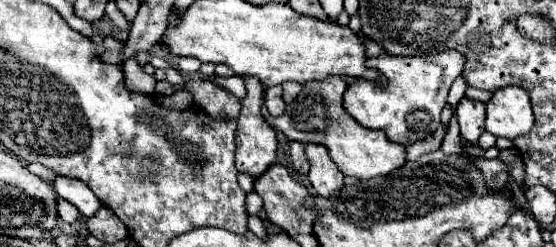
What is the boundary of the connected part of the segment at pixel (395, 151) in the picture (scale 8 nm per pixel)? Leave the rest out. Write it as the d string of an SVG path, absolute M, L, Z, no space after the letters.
M327 77L323 83L307 83L303 85L303 91L297 95L297 99L293 103L287 105L285 113L281 117L265 117L267 123L271 123L273 129L279 129L287 139L291 141L301 141L301 143L323 143L331 155L331 159L335 161L335 165L339 167L339 171L343 175L351 175L357 179L371 179L375 175L387 175L395 169L399 169L405 163L405 147L399 147L395 143L391 143L383 131L373 131L373 129L365 129L363 125L359 125L355 119L351 119L351 115L343 109L341 97L347 89L347 83L341 77Z

